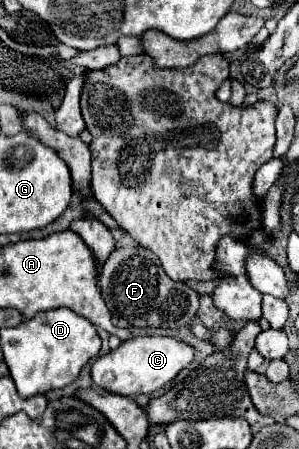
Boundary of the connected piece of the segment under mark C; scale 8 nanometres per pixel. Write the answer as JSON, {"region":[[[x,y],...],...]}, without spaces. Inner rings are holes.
{"region":[[[141,336],[125,340],[117,350],[101,356],[91,366],[91,378],[99,388],[107,392],[135,398],[137,394],[151,394],[169,384],[181,370],[191,366],[195,348],[167,336]]]}

